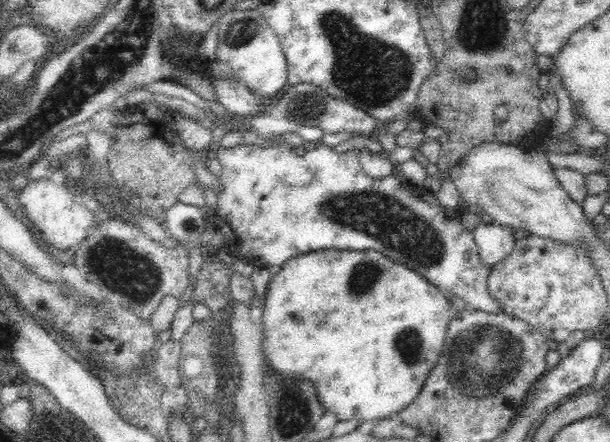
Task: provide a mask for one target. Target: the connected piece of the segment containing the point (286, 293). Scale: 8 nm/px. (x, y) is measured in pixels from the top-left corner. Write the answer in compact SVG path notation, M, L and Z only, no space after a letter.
M368 249L367 251L324 250L301 254L297 257L291 258L288 262L283 264L279 272L271 276L270 282L265 290L264 302L263 313L259 317L263 323L262 352L263 357L265 358L265 366L267 366L267 370L270 370L271 374L275 374L277 378L283 378L283 380L286 380L286 378L288 380L290 380L290 378L293 378L294 380L307 380L314 387L318 400L323 406L324 412L335 414L337 422L352 422L352 420L355 420L358 424L372 422L382 418L390 418L390 416L394 416L394 414L398 415L398 412L404 410L404 408L408 408L408 406L416 400L416 396L420 394L420 390L422 390L424 382L426 382L426 379L428 378L428 374L430 374L430 371L434 368L434 365L443 353L446 334L448 332L450 322L453 320L453 318L450 317L451 312L447 298L433 284L430 284L423 276L420 276L418 272L414 272L411 268L397 263L395 260L384 256L382 253L374 249Z

